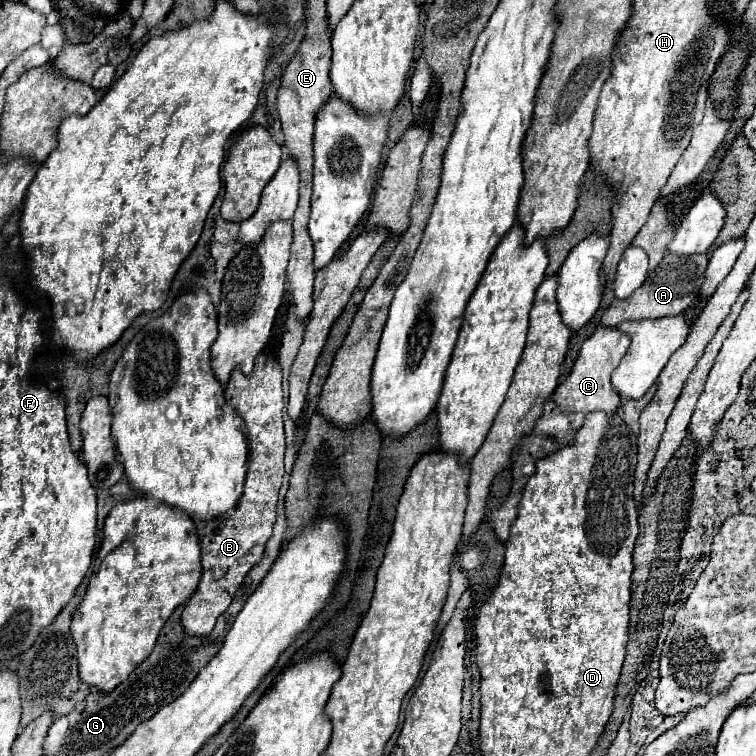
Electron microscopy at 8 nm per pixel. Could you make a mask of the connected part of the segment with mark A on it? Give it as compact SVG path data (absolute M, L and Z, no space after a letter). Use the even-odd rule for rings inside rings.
M665 254L661 264L647 276L641 290L633 292L627 300L613 300L611 306L603 312L601 326L617 326L625 320L643 320L643 318L663 318L663 316L675 316L681 314L685 308L691 306L691 302L697 298L697 292L703 282L703 272L709 258L705 254L701 256L673 256Z

